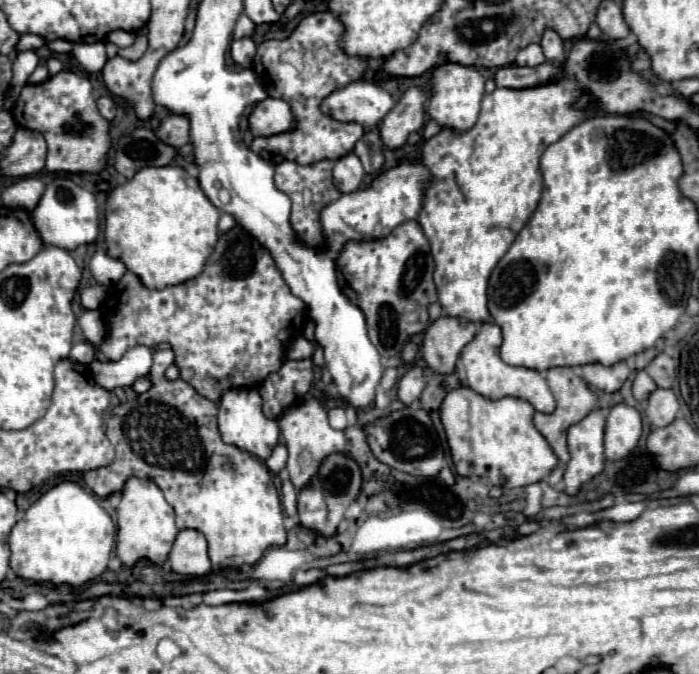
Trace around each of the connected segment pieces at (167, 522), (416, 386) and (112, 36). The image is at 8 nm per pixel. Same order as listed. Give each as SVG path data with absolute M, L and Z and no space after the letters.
M128 478L122 488L122 500L116 508L118 512L118 542L116 542L116 554L122 560L124 566L132 566L142 558L148 558L154 564L164 564L164 560L170 554L170 548L174 544L174 538L178 534L178 528L174 524L174 510L166 502L164 494L152 480L140 480L140 478Z
M412 366L406 370L406 374L398 380L398 398L410 406L414 400L420 398L424 390L424 376L420 366Z
M114 30L114 32L108 34L108 42L114 42L114 44L120 46L120 48L130 46L130 44L134 42L134 38L136 38L136 34L132 34L132 32L124 32L124 30Z

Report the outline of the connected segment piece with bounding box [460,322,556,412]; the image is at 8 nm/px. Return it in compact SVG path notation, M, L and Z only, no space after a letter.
M484 322L480 332L474 336L472 342L468 342L460 354L460 360L466 366L466 374L468 374L468 386L472 390L476 390L478 394L498 400L504 396L514 396L514 398L522 398L526 402L530 402L538 412L552 412L556 402L554 396L542 376L542 372L532 370L532 368L520 368L520 366L510 366L504 364L500 358L500 344L502 344L502 332L494 322Z

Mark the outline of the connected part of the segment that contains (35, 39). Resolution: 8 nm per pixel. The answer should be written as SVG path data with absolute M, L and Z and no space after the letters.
M20 34L20 40L16 44L16 52L26 52L26 50L38 50L44 44L44 40L36 34Z

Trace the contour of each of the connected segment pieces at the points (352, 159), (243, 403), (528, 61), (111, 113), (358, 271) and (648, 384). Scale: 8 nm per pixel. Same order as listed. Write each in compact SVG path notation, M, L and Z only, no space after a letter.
M354 152L348 156L342 156L334 164L334 184L338 186L340 192L354 192L358 190L360 182L364 178L364 168Z
M240 388L240 390L228 390L220 398L220 412L218 412L218 426L222 432L222 440L226 444L238 446L240 450L246 450L260 460L266 460L272 452L272 448L278 444L278 424L276 420L264 416L262 412L262 398L256 388Z
M528 44L528 46L522 48L522 50L518 52L518 56L516 56L516 64L518 64L518 66L538 66L538 64L542 64L542 62L546 62L546 58L544 58L544 54L542 54L540 44Z
M110 96L98 98L98 110L100 110L100 114L106 120L112 120L116 116L116 102L114 102L114 98L110 98Z
M408 220L380 240L348 240L336 258L336 274L342 292L366 316L368 338L386 356L398 356L410 336L428 328L428 304L436 302L432 280L434 260L430 244L416 220Z
M640 370L640 372L636 374L636 378L634 378L634 384L632 384L634 398L636 398L636 400L646 400L648 394L654 392L654 390L656 390L656 382L654 382L644 370Z

